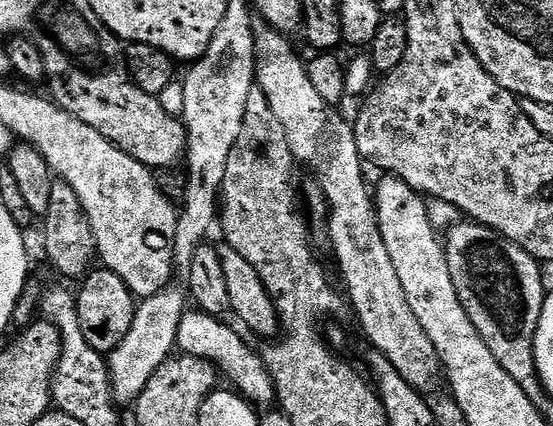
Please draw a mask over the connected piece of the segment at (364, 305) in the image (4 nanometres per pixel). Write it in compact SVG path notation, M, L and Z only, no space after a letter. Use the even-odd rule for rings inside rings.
M264 21L253 24L253 40L257 54L257 69L255 72L255 85L267 97L271 104L271 113L283 125L283 133L287 133L287 145L291 145L291 153L298 164L314 167L317 170L317 179L321 182L321 191L329 202L329 239L333 242L333 251L337 254L337 265L345 277L344 290L347 292L351 311L357 314L361 322L361 331L369 338L372 350L378 355L387 357L407 385L411 385L422 393L433 393L443 383L443 368L439 353L435 353L435 345L431 345L431 337L423 333L423 325L419 325L419 317L411 313L411 305L403 293L403 285L399 285L399 273L395 273L395 265L391 265L391 253L387 253L387 245L383 245L381 226L377 223L377 209L371 187L365 184L361 176L363 160L359 149L355 145L355 137L350 120L337 115L336 110L330 108L328 103L319 97L315 85L309 80L309 69L306 60L297 56L295 48L289 44L290 36L284 31L276 31Z

